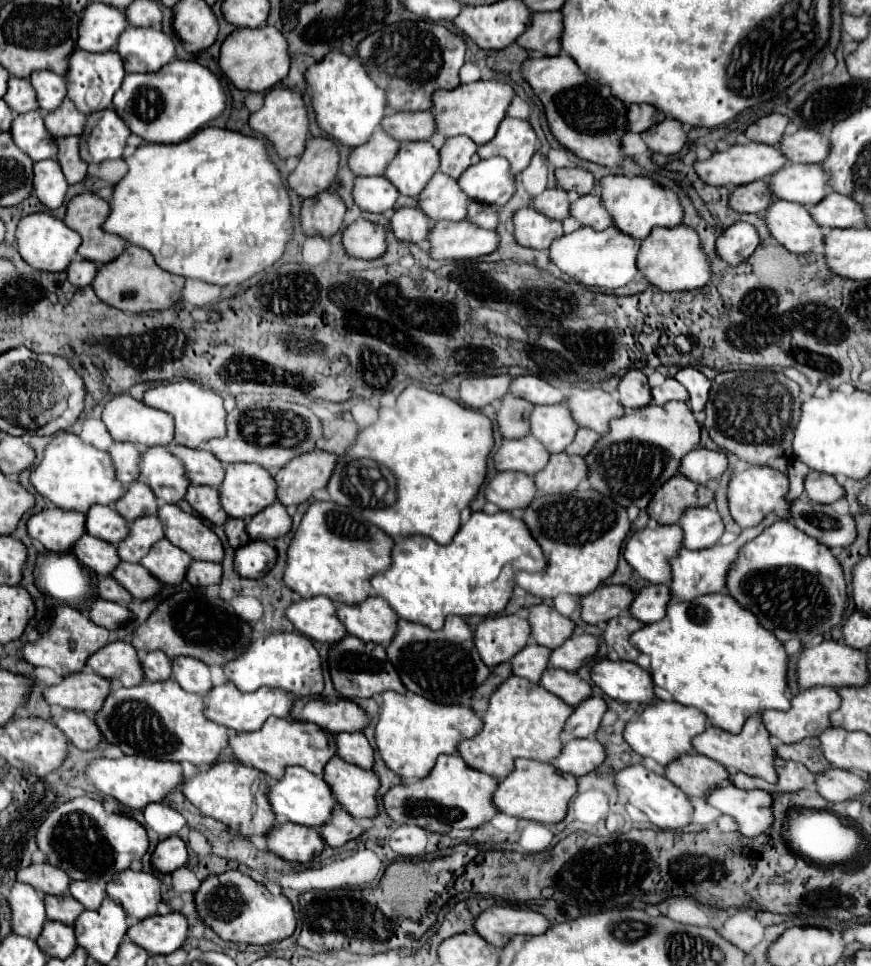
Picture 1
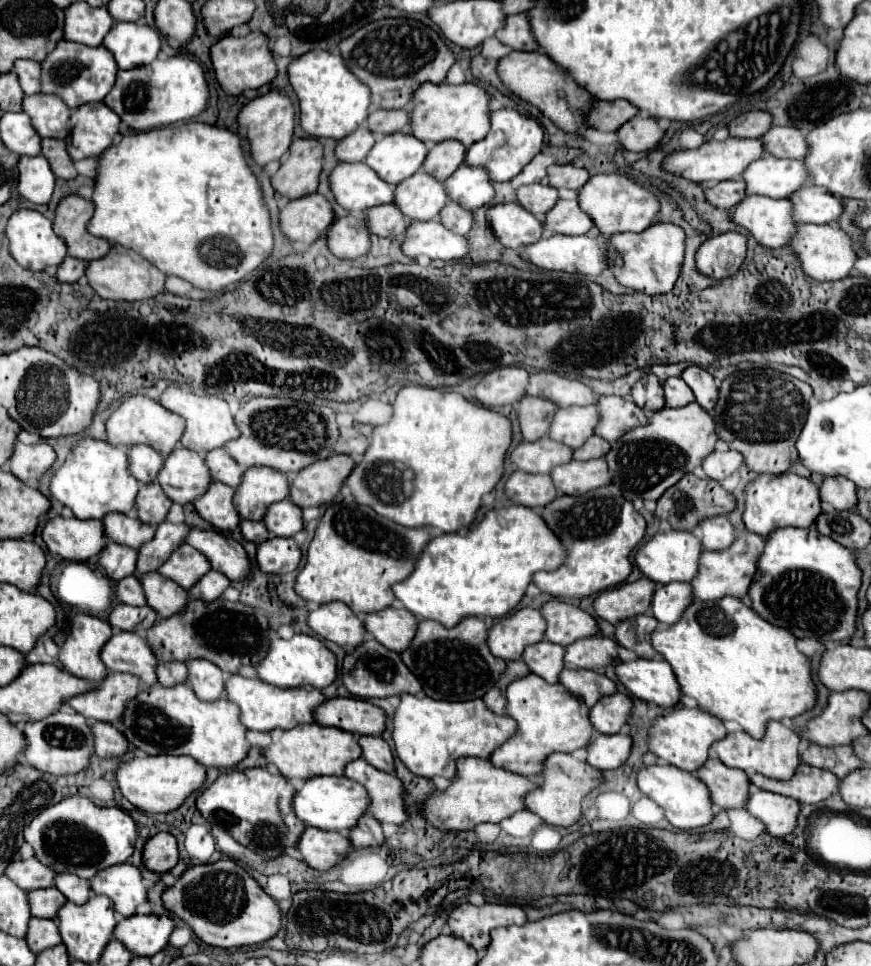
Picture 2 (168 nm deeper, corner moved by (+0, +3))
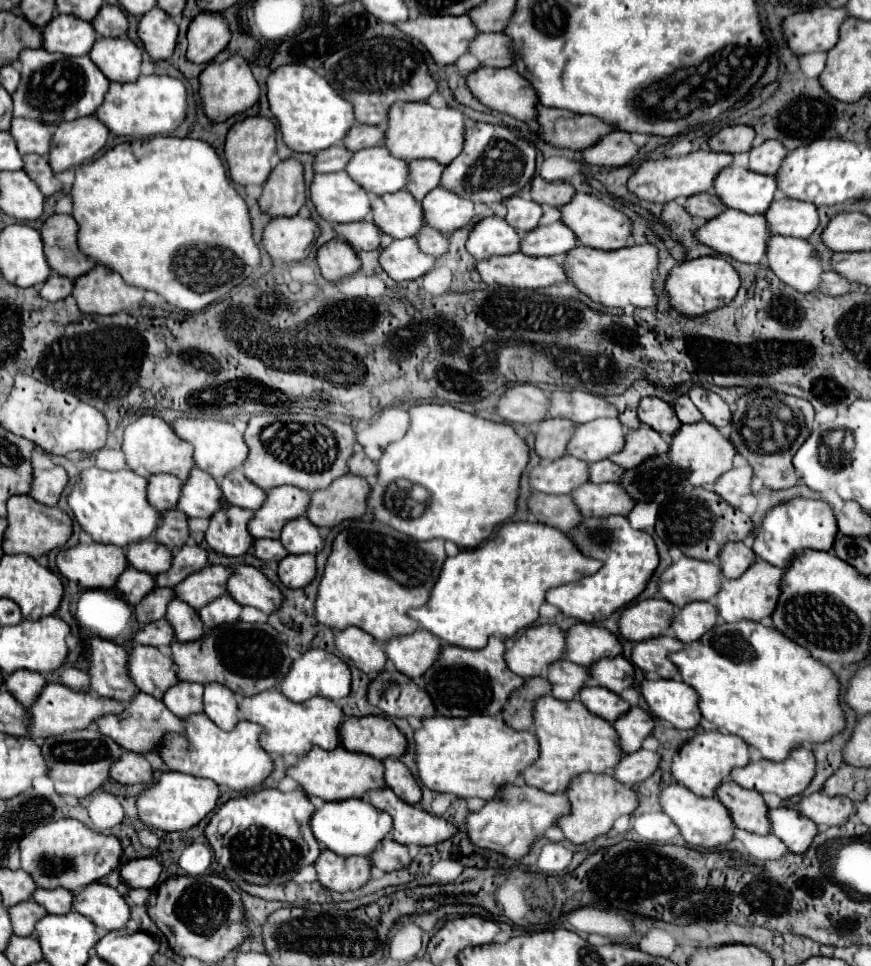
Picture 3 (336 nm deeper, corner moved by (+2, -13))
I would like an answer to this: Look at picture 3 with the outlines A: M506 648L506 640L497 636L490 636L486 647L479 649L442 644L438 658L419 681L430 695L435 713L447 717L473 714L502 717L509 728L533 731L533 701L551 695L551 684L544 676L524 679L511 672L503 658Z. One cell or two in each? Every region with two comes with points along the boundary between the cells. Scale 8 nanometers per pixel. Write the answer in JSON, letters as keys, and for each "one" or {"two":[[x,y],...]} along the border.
{"A":{"two":[[525,679],[518,688],[515,688],[507,696],[499,711],[499,716]]}}

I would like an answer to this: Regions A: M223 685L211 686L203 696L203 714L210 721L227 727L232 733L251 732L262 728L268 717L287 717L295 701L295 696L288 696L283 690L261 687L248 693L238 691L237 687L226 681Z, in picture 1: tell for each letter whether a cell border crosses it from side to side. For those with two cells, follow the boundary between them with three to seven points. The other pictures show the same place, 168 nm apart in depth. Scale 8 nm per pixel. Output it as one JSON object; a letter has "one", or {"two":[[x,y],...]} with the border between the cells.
{"A":"one"}

